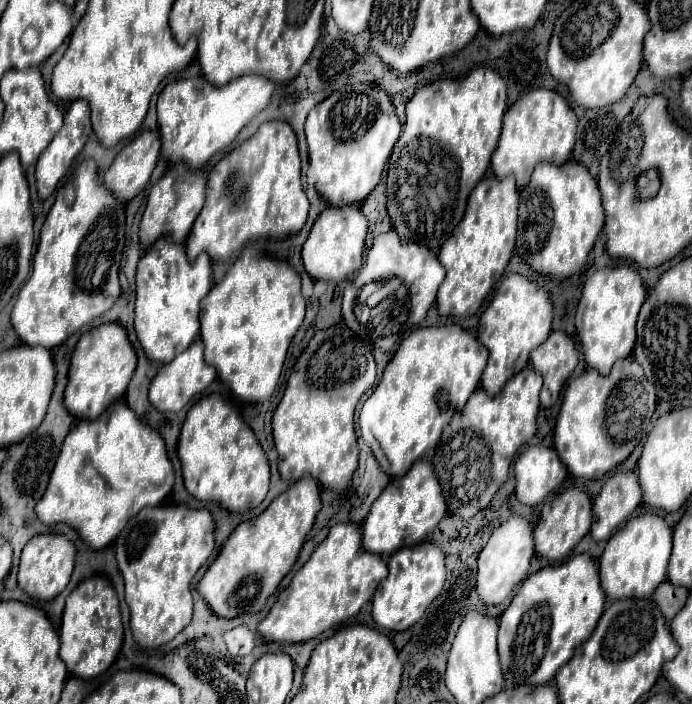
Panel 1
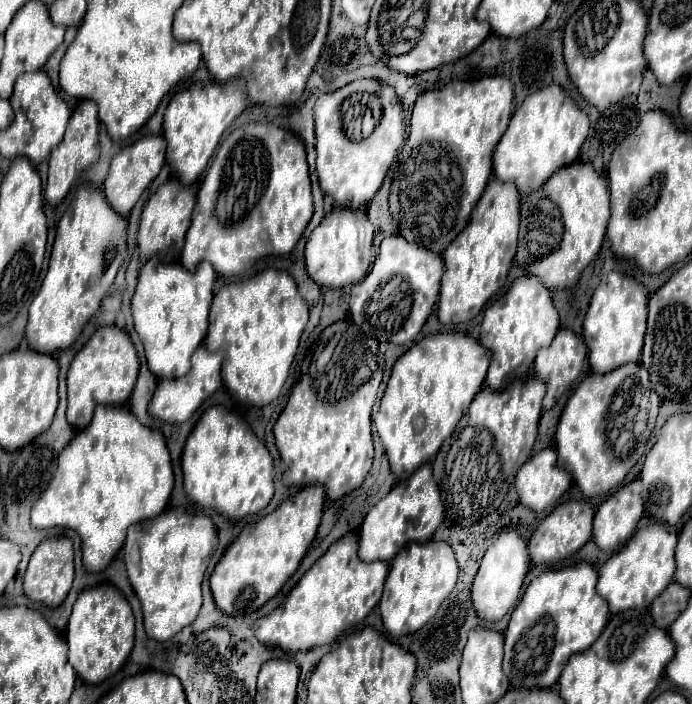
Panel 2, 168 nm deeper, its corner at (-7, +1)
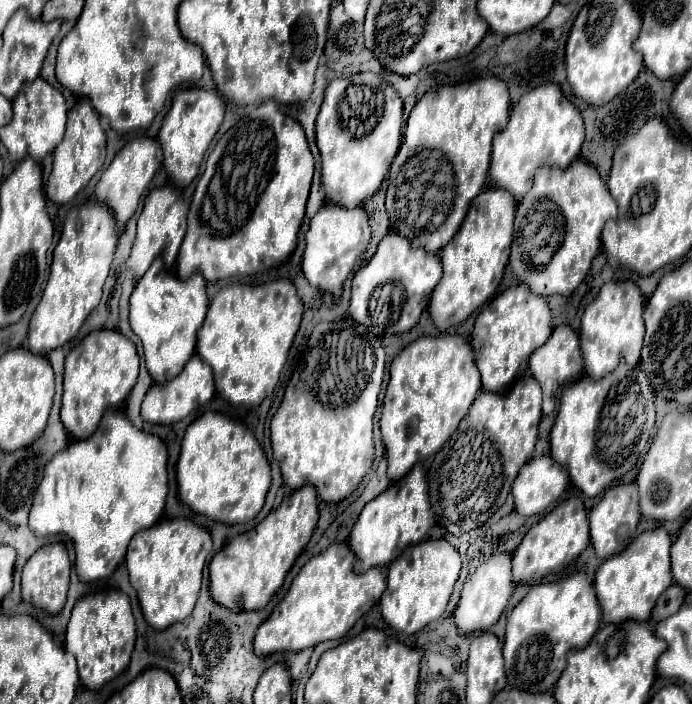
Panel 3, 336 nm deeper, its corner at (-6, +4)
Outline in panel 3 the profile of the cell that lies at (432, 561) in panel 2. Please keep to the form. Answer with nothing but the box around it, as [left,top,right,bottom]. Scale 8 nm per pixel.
[381,538,461,634]

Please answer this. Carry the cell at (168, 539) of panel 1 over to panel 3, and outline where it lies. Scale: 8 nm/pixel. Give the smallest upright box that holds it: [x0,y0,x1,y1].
[125,518,211,630]

